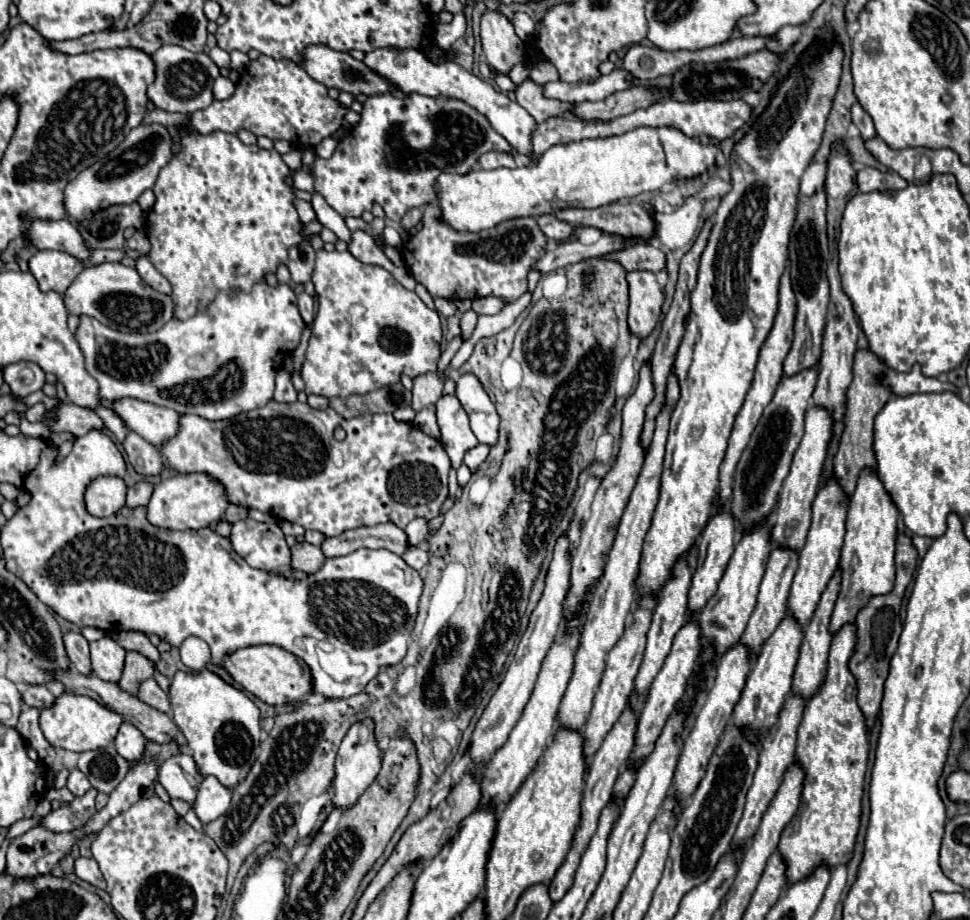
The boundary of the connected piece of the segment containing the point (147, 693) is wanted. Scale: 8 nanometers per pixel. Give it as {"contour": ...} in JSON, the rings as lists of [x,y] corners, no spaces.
{"contour":[[[143,680],[137,688],[137,698],[139,700],[145,700],[145,704],[161,710],[161,712],[169,712],[171,710],[171,704],[169,704],[169,698],[167,694],[159,688],[159,684],[155,680]]]}

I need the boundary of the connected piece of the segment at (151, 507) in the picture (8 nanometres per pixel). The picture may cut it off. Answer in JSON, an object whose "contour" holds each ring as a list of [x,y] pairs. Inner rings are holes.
{"contour":[[[177,474],[155,486],[153,496],[147,504],[147,520],[153,526],[169,530],[199,530],[217,524],[227,508],[225,490],[211,476],[205,474]]]}

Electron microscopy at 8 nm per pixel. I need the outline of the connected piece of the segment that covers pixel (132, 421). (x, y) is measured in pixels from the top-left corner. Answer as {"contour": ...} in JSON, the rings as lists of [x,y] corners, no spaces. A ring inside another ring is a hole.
{"contour":[[[119,398],[113,402],[113,410],[133,432],[157,448],[161,448],[167,438],[175,436],[179,428],[179,414],[175,410],[143,400]]]}

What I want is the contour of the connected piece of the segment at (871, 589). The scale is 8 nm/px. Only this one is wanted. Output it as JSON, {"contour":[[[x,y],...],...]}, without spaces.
{"contour":[[[863,468],[857,488],[849,500],[847,512],[847,534],[841,550],[841,592],[831,616],[831,632],[835,634],[843,624],[853,622],[857,608],[867,604],[869,596],[891,592],[895,580],[895,538],[897,538],[897,516],[899,510],[885,490],[879,474],[873,468]]]}

